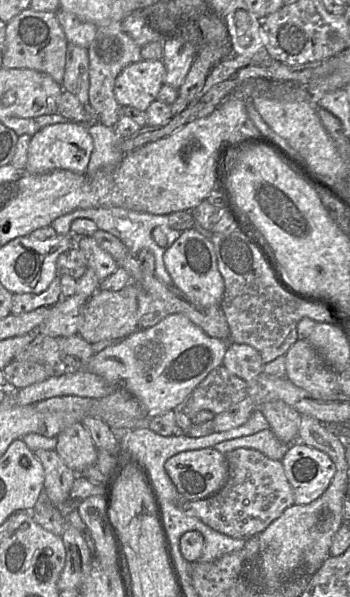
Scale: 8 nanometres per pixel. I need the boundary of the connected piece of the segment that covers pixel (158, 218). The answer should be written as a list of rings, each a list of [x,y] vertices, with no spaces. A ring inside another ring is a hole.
[[[122,207],[76,209],[70,213],[56,218],[52,222],[51,226],[55,229],[57,234],[69,235],[71,234],[71,223],[76,219],[89,219],[93,221],[97,225],[99,230],[106,231],[119,238],[128,248],[129,252],[133,255],[137,255],[137,253],[142,249],[151,251],[155,258],[154,275],[168,287],[174,287],[171,276],[165,267],[163,257],[168,248],[170,248],[170,246],[179,238],[182,231],[174,230],[169,226],[169,215],[155,215],[146,212],[138,212]],[[157,225],[160,225],[160,228],[167,237],[167,241],[164,246],[160,246],[152,237],[152,231]]]

